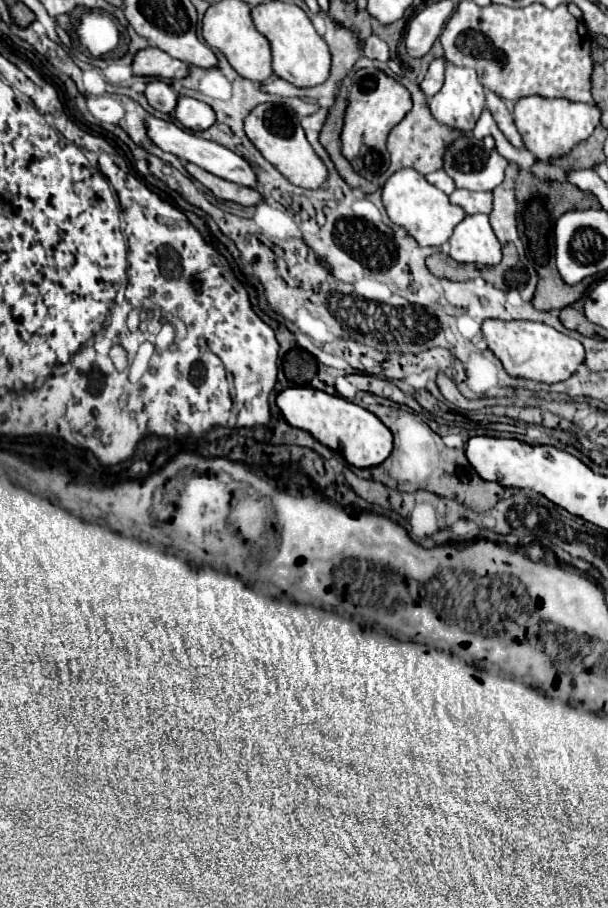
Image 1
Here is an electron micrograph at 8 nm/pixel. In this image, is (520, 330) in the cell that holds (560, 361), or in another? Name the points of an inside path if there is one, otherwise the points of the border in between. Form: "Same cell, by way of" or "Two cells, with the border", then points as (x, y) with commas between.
Same cell, by way of (539, 344)

